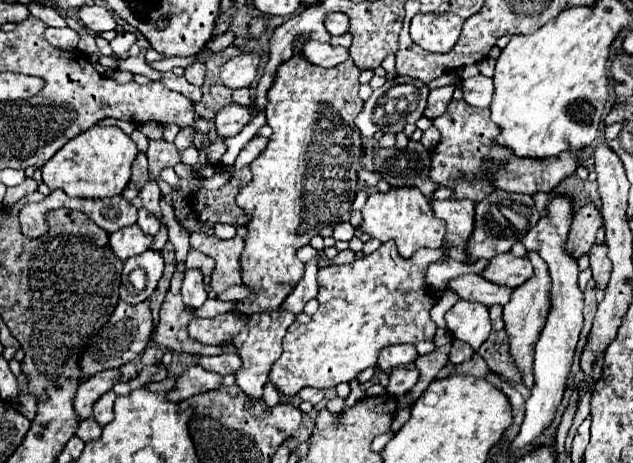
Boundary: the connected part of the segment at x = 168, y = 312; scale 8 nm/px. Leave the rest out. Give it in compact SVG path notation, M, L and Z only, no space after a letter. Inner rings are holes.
M176 271L172 275L170 291L164 299L164 305L160 309L160 325L156 327L152 339L170 351L176 353L188 353L188 355L216 355L216 347L198 343L190 339L188 325L194 319L192 313L188 313L182 305L180 295L180 281L184 279L184 271Z

